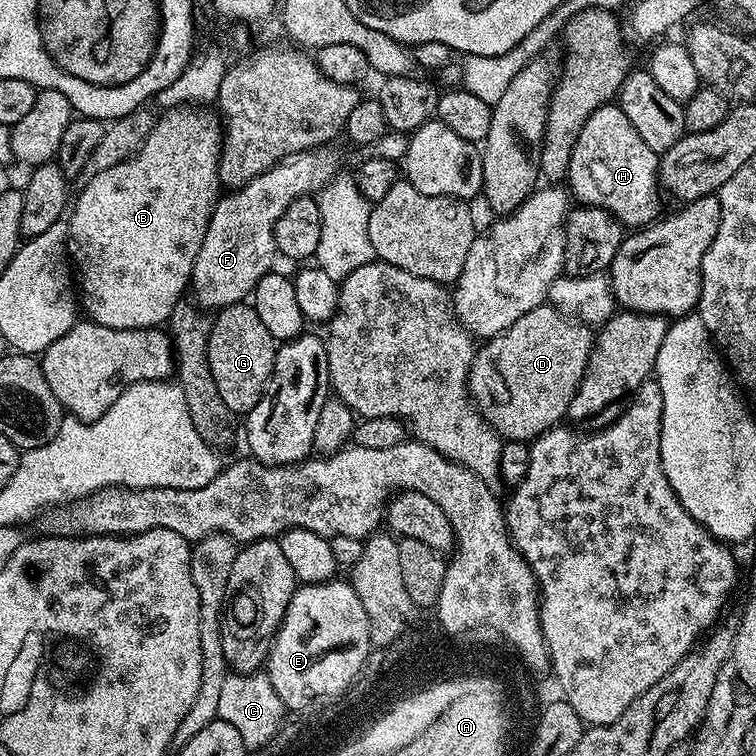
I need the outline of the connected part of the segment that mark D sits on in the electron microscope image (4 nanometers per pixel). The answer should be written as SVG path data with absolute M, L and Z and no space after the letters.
M545 302L522 314L518 322L514 322L497 336L481 343L470 366L468 390L492 429L505 441L531 442L548 429L557 427L567 417L570 402L582 382L592 353L593 339L594 332L589 325L565 316L563 312Z

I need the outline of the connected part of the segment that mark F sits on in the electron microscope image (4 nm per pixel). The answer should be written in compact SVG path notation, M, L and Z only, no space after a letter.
M321 146L311 148L308 152L295 152L246 186L229 191L217 199L206 226L206 238L202 238L198 258L192 267L190 292L196 295L194 300L199 307L219 310L247 301L256 289L256 283L267 272L273 271L272 259L278 256L272 237L276 220L286 206L290 206L290 202L300 196L319 193L336 178L336 156L330 149Z

